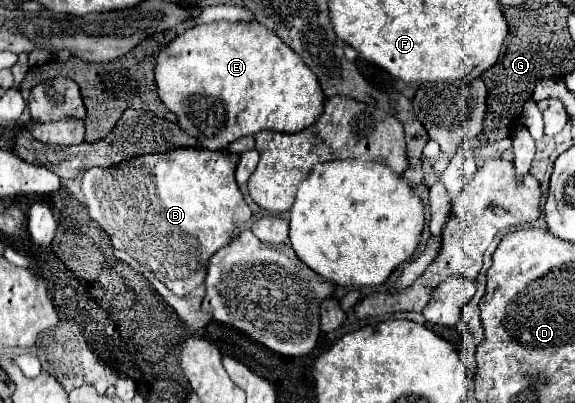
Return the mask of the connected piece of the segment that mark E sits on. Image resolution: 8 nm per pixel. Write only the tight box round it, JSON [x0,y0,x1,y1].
[155,21,325,151]

